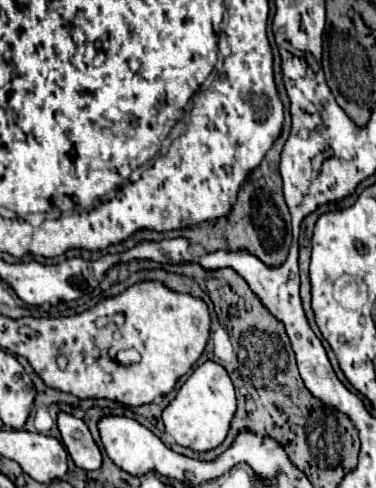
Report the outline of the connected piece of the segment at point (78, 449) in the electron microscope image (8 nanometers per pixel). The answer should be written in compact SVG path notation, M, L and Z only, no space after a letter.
M65 412L59 414L59 432L61 440L67 446L73 462L83 470L101 468L101 450L97 448L87 424Z

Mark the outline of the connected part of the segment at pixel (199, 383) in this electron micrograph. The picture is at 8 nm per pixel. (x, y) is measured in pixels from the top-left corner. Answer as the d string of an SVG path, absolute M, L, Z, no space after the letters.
M207 360L195 368L195 372L181 386L177 398L165 408L163 422L167 434L171 434L177 444L187 446L195 452L209 452L223 444L223 440L227 438L235 412L237 396L229 374L223 366Z

